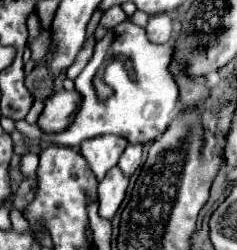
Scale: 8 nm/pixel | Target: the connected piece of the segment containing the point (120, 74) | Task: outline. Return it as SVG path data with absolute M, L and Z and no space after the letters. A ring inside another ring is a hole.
M126 18L122 24L110 28L102 36L102 40L96 42L92 58L88 60L86 68L74 80L76 92L82 94L82 104L80 104L80 110L74 118L74 122L60 134L44 134L44 132L40 132L38 126L28 124L26 120L18 120L16 130L28 138L36 138L46 144L62 144L62 146L70 146L70 148L78 148L82 140L102 136L102 134L116 134L116 136L124 136L128 142L140 140L142 144L146 144L146 142L162 136L166 132L166 128L170 126L174 112L178 112L178 88L170 74L170 60L172 60L170 42L166 42L166 44L150 42L146 38L146 30L132 24L130 18ZM112 54L124 54L132 60L136 80L128 78L128 72L124 70L122 62L112 62L104 72L104 80L110 88L114 88L114 94L108 100L98 102L94 86L92 86L92 78L94 78L96 70L102 66L104 58L112 56Z

